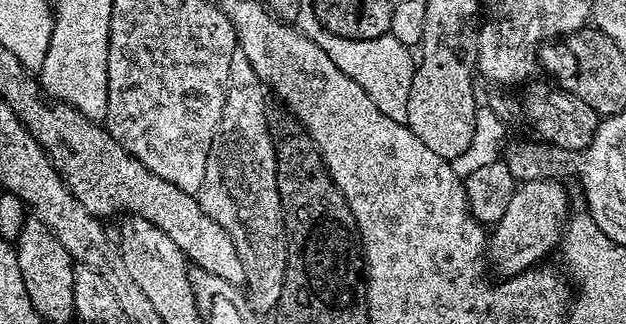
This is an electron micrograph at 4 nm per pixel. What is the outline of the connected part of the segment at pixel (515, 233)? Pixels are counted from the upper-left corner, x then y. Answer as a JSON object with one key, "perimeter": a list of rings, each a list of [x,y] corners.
{"perimeter":[[[532,180],[523,181],[514,188],[513,195],[504,211],[504,216],[498,219],[493,229],[498,233],[498,243],[504,248],[504,254],[498,259],[498,267],[494,270],[495,276],[500,279],[510,279],[512,276],[522,274],[524,264],[521,255],[525,253],[526,247],[530,250],[531,264],[539,264],[542,257],[546,256],[553,248],[557,248],[561,240],[561,234],[568,217],[568,197],[565,191],[559,186],[559,182],[553,180]]]}

